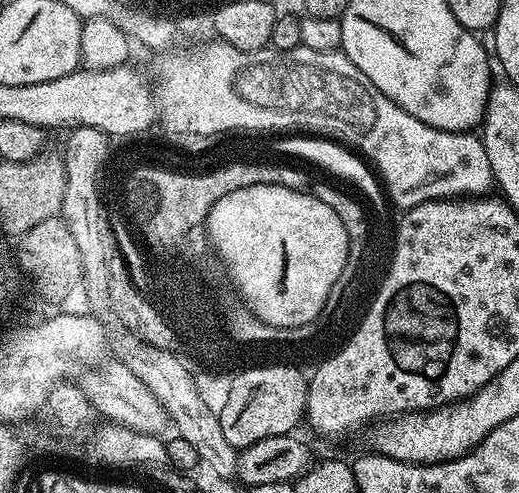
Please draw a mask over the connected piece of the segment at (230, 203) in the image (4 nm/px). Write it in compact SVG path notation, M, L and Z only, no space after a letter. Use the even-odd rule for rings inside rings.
M285 186L241 188L212 206L206 225L211 245L221 253L226 252L227 265L242 270L238 286L246 295L246 301L260 306L256 315L278 329L295 331L310 324L322 312L326 300L333 296L345 276L350 251L346 228L330 204L322 204L322 200L305 191Z

